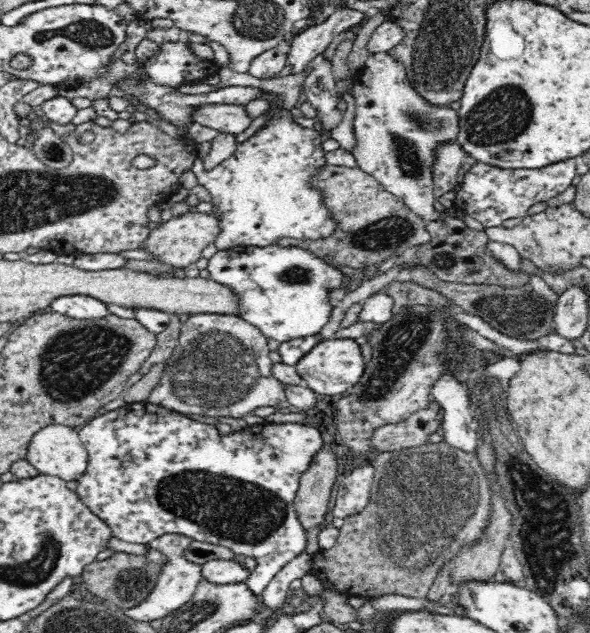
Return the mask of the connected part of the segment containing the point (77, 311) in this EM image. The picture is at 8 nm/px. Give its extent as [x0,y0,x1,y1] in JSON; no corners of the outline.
[49,294,111,319]

